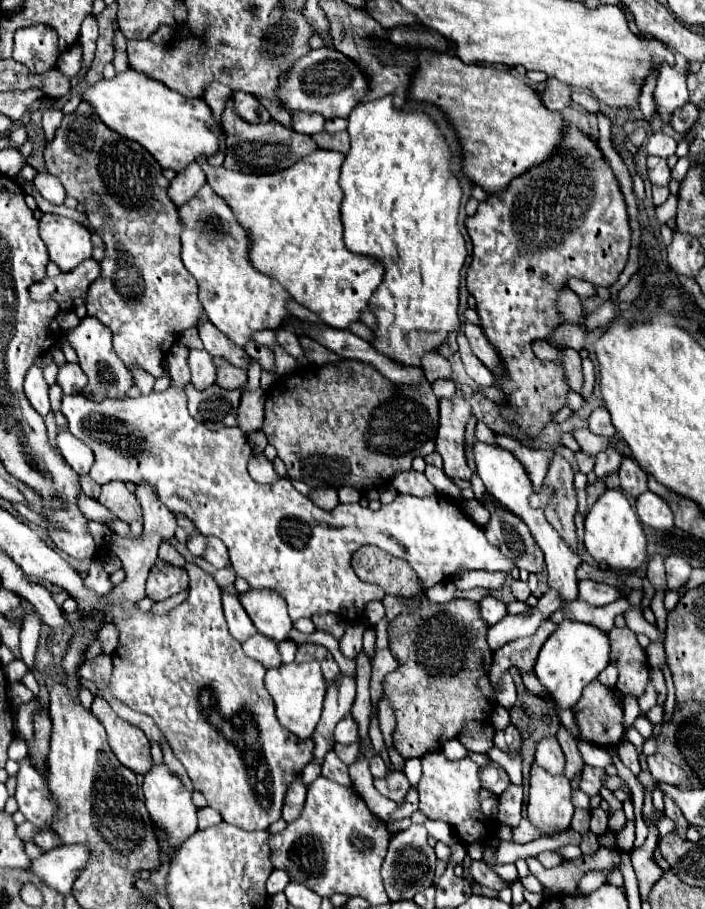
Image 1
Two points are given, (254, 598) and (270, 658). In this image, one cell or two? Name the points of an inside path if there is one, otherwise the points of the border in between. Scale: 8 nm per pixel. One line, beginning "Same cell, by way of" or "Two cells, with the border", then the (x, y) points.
Two cells, with the border (258, 632), (261, 635), (264, 635), (265, 637), (274, 640), (274, 642), (277, 642), (278, 644)

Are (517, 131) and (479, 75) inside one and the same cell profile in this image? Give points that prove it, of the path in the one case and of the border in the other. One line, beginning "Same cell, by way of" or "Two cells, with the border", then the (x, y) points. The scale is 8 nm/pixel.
Same cell, by way of (513, 131), (504, 111)

